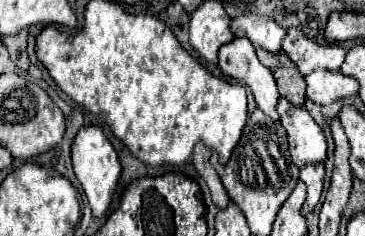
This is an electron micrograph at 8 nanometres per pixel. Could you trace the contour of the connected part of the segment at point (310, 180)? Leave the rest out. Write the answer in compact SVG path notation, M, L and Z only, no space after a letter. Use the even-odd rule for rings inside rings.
M308 163L308 165L302 165L300 167L300 179L306 183L308 187L308 195L306 195L306 201L302 205L302 213L308 215L318 199L320 199L320 193L322 193L322 179L324 179L324 163Z

